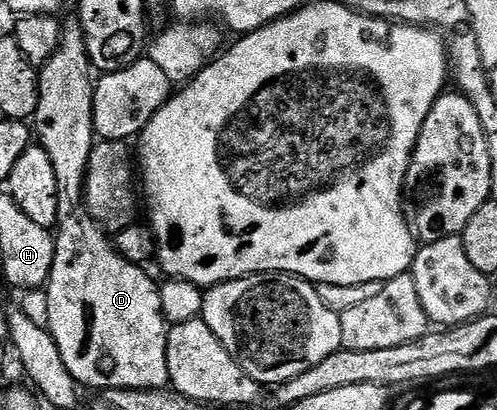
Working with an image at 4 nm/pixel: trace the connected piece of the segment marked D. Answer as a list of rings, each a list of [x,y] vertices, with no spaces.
[[[70,16],[62,22],[62,33],[56,52],[38,70],[40,104],[32,119],[32,134],[37,145],[48,152],[52,168],[56,171],[56,188],[60,192],[60,212],[54,234],[56,256],[50,280],[44,287],[48,327],[68,372],[72,372],[79,387],[91,386],[94,390],[164,390],[170,386],[166,335],[168,323],[160,308],[159,283],[145,274],[143,267],[125,259],[118,251],[111,235],[99,226],[98,221],[86,210],[84,191],[86,169],[90,153],[96,145],[93,126],[93,96],[96,78],[92,73],[90,58],[86,54],[86,41],[77,17]]]

